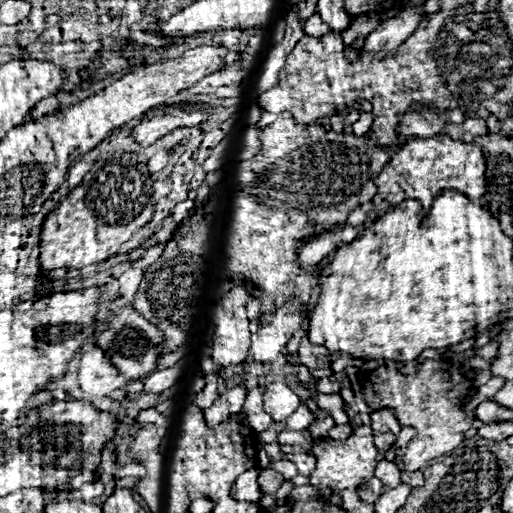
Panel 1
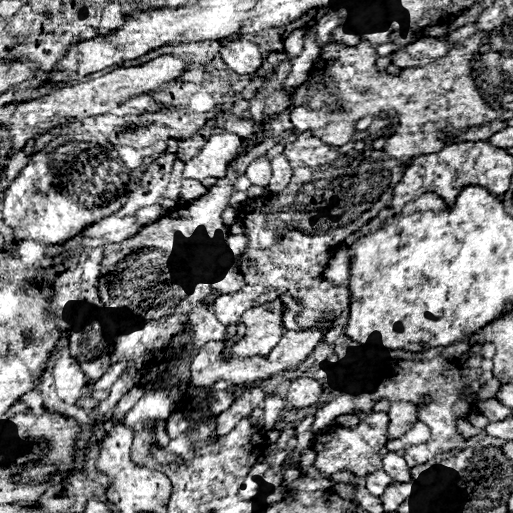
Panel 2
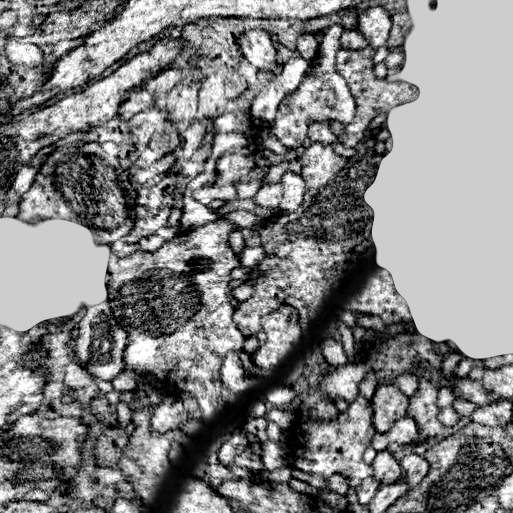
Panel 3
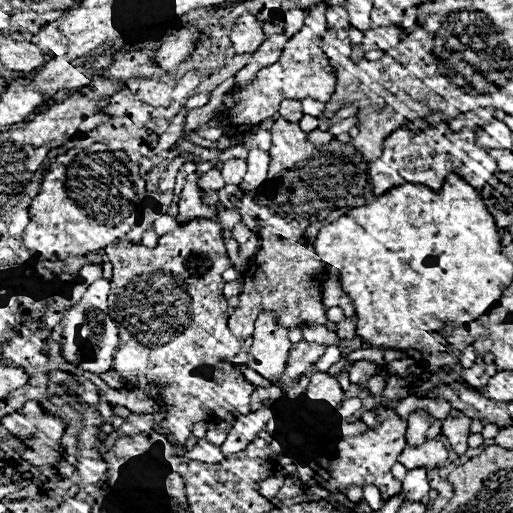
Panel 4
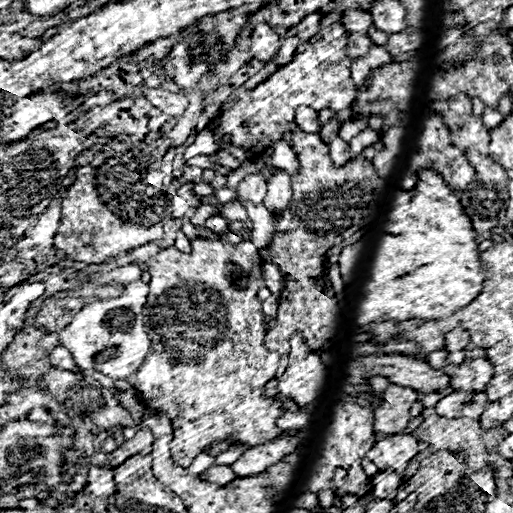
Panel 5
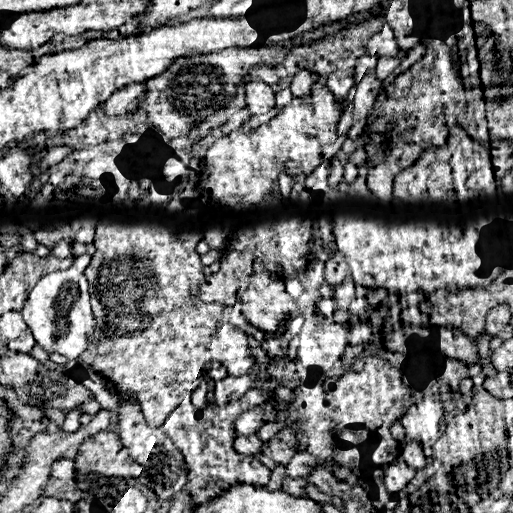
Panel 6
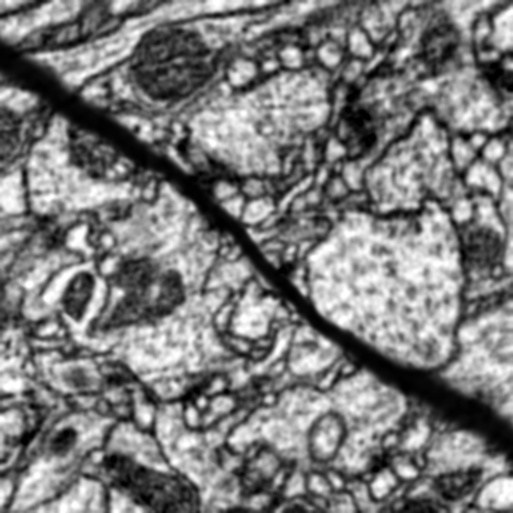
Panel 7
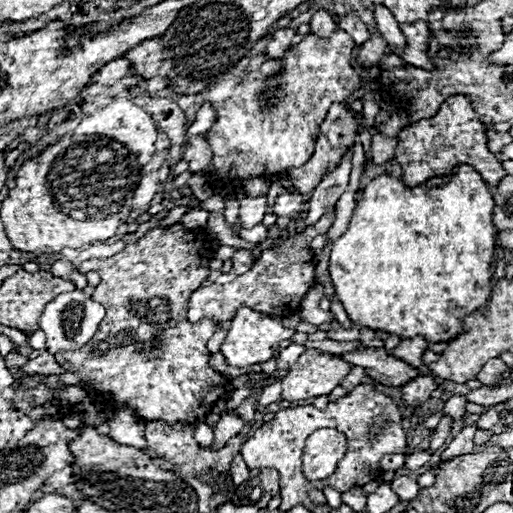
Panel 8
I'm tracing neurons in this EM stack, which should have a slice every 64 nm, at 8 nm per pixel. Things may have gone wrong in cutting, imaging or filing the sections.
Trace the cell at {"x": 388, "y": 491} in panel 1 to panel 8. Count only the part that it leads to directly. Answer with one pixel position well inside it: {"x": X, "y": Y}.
{"x": 378, "y": 503}

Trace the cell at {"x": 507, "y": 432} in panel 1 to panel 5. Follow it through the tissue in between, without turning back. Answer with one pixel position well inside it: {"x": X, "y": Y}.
{"x": 457, "y": 404}

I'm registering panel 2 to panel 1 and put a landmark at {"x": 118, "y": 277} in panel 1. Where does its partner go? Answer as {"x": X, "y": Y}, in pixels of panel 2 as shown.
{"x": 83, "y": 268}

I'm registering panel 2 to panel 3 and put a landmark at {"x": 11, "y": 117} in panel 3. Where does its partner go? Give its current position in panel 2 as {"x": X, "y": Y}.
{"x": 8, "y": 104}

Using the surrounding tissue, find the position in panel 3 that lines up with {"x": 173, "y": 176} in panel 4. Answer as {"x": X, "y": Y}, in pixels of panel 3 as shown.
{"x": 169, "y": 191}

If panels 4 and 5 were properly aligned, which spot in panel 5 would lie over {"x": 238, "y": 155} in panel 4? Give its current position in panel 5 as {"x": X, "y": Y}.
{"x": 257, "y": 165}

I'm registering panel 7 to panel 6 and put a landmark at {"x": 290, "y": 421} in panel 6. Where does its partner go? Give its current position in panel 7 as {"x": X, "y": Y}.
{"x": 281, "y": 426}

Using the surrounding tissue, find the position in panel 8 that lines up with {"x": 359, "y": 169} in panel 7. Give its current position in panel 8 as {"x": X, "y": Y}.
{"x": 386, "y": 143}

